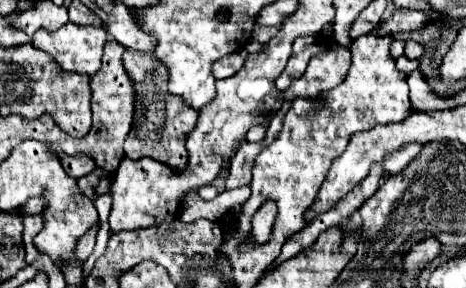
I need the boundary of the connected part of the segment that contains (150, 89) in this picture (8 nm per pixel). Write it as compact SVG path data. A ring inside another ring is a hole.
M125 51L123 55L125 69L135 85L135 117L133 117L133 131L129 131L125 141L125 155L129 159L141 159L151 157L155 161L161 161L175 169L175 175L185 171L189 165L189 155L185 149L187 135L195 129L197 123L197 111L189 111L181 99L175 95L169 95L165 83L167 83L167 71L161 67L161 63L153 63L149 55L139 51Z

